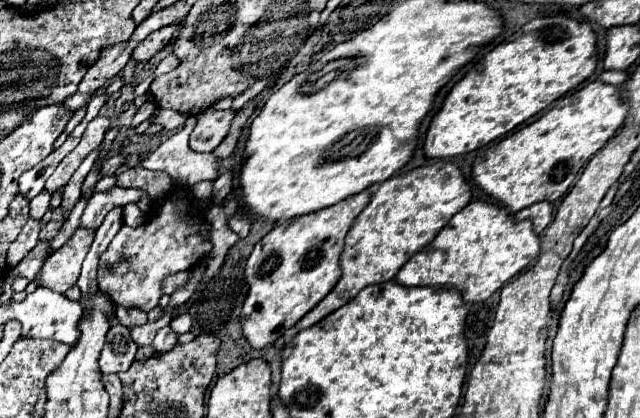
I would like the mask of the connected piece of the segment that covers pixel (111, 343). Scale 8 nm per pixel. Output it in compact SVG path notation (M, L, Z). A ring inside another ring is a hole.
M112 325L106 335L106 345L100 353L102 373L122 373L126 371L136 355L138 345L130 337L130 329L122 325Z

